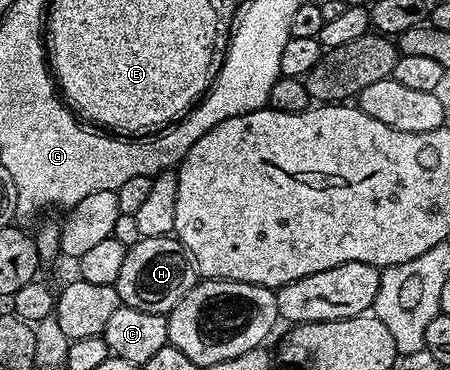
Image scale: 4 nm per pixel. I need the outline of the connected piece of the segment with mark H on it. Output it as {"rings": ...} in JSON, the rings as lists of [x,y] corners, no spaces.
{"rings":[[[175,235],[140,236],[137,241],[129,247],[122,274],[118,274],[114,285],[120,303],[125,308],[167,314],[198,283],[196,265]]]}

